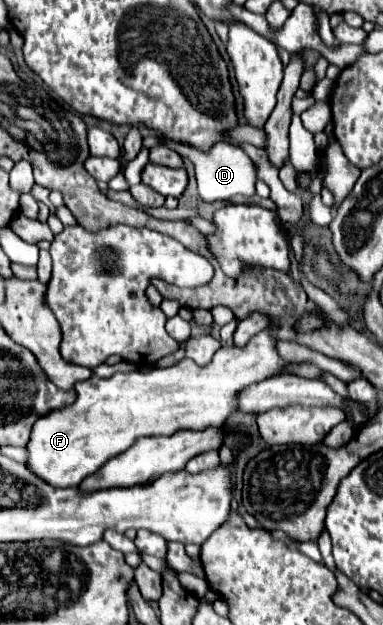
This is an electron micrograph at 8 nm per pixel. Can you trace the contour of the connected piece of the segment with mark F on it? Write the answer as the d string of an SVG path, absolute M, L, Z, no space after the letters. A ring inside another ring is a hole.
M268 330L254 336L244 348L221 347L210 364L198 366L182 358L168 368L148 372L114 374L110 378L90 376L75 384L76 402L38 418L26 444L30 470L46 478L50 486L78 486L82 478L96 472L106 460L126 452L140 436L170 436L178 430L218 428L236 410L236 394L254 382L266 380L282 370L284 360L274 348Z

